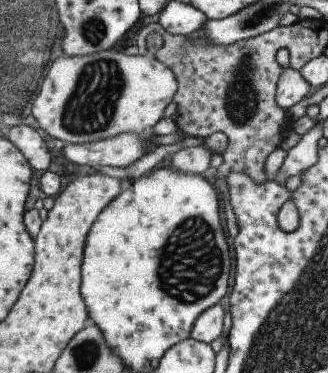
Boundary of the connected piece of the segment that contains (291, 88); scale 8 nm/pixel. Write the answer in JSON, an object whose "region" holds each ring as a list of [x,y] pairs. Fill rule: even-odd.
{"region":[[[283,47],[277,49],[275,61],[283,71],[279,73],[279,79],[277,79],[274,100],[279,109],[286,111],[309,95],[310,85],[301,77],[301,73],[298,70],[289,66],[287,49]]]}

